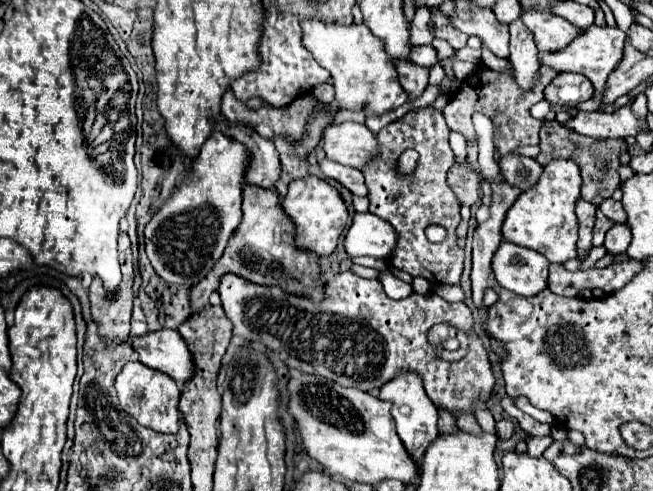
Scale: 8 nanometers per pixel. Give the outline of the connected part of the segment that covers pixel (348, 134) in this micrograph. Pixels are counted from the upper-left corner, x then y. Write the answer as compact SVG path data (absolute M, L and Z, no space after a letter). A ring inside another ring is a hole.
M330 124L322 136L326 158L344 166L362 170L376 152L376 136L364 124Z

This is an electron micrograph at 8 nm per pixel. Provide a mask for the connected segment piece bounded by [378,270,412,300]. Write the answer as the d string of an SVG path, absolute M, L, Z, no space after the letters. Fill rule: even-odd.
M382 270L382 272L380 272L380 276L378 276L378 280L382 282L382 286L384 286L384 290L386 290L388 298L402 300L404 296L410 296L410 294L412 294L412 286L410 286L410 284L406 284L404 280L396 278L390 270Z

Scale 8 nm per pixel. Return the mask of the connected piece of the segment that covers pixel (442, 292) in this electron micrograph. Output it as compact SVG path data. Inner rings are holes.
M436 284L434 292L440 298L444 298L446 302L462 302L464 300L464 292L462 292L460 286L440 286L440 284Z

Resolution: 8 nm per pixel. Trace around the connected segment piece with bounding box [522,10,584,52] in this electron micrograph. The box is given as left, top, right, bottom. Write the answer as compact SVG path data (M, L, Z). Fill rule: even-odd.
M524 12L522 22L532 30L534 42L540 52L558 52L566 48L574 38L584 34L584 30L572 26L560 16L542 14L542 12Z

